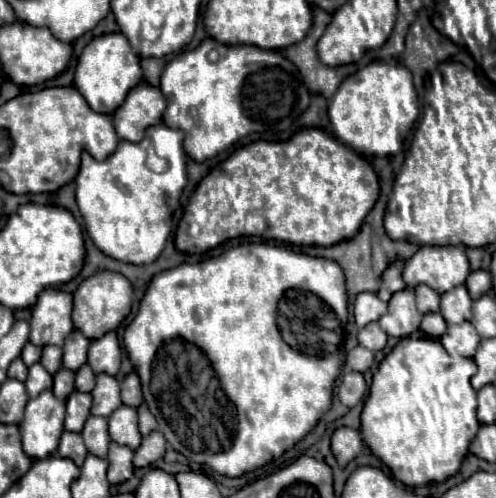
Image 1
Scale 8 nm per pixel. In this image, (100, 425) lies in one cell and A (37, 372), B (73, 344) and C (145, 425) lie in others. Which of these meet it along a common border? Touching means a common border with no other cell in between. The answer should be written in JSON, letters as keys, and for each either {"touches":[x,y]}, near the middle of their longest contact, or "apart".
{"A":"apart","B":"apart","C":"apart"}

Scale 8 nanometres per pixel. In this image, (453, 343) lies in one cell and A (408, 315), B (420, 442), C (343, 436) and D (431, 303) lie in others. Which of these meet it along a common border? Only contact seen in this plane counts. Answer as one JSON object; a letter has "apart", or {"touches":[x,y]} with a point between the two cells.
{"A":"apart","B":{"touches":[451,353]},"C":"apart","D":"apart"}

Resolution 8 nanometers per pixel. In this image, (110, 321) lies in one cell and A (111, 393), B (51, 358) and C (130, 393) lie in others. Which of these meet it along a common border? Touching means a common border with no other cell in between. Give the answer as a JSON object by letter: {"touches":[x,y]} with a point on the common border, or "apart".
{"A":"apart","B":"apart","C":"apart"}

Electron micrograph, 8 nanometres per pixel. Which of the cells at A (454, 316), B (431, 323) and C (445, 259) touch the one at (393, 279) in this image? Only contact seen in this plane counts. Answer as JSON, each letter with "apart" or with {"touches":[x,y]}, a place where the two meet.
{"A":"apart","B":"apart","C":{"touches":[402,275]}}

